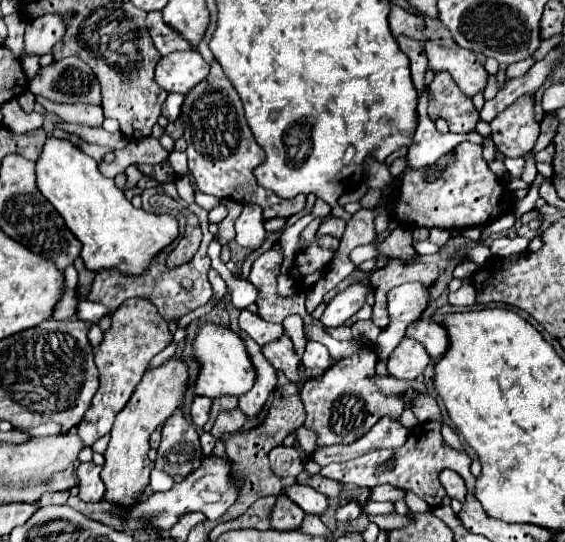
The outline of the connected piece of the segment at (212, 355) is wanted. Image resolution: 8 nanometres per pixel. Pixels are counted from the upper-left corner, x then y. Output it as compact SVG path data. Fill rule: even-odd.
M204 322L198 326L196 338L192 340L192 358L198 360L200 370L194 380L194 392L200 396L216 398L222 394L234 394L240 396L248 392L254 384L254 368L252 362L248 360L244 342L234 330L228 330L224 326L218 326L214 322Z

